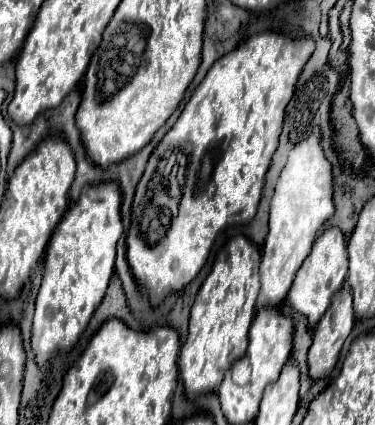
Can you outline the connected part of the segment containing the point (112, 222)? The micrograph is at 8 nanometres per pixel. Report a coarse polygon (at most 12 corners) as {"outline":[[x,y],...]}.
{"outline":[[116,183],[84,187],[36,295],[38,365],[100,305],[122,235]]}

